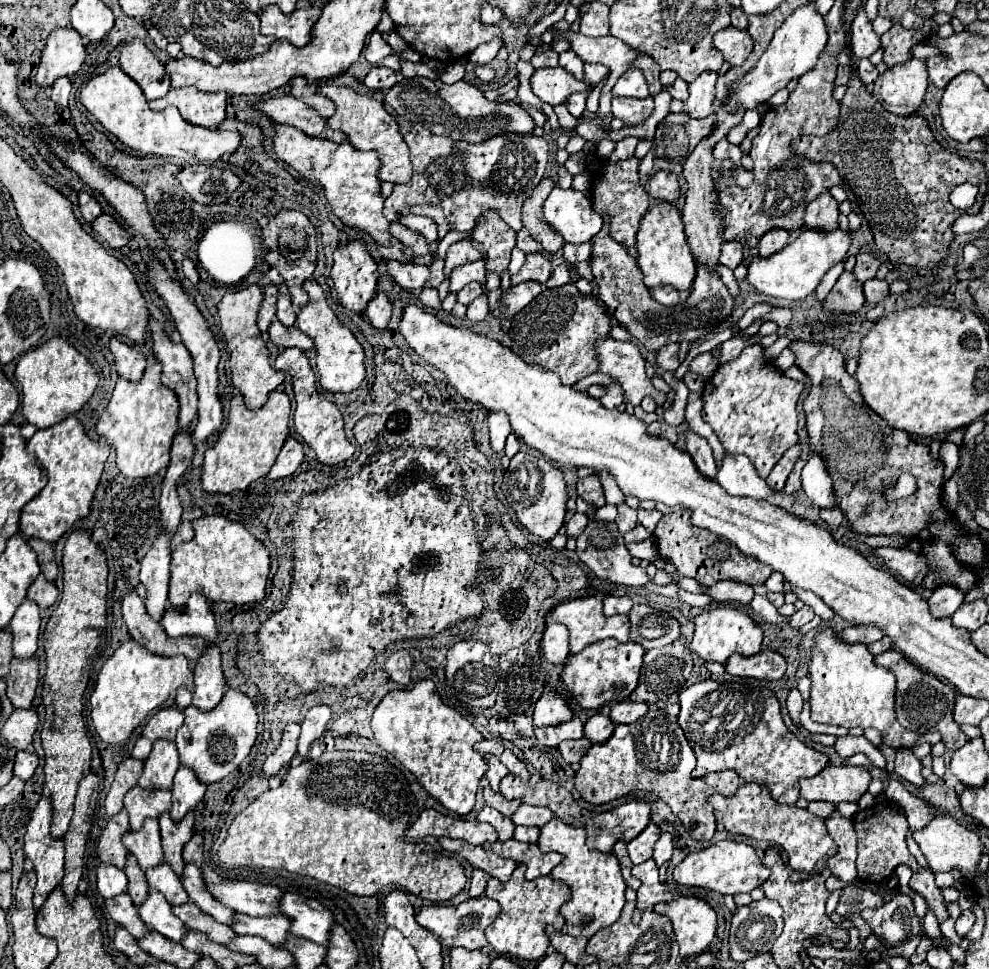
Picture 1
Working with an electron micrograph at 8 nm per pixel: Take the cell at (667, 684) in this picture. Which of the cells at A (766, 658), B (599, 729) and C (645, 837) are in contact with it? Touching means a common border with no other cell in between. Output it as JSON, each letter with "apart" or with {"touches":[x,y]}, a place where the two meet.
{"A":"apart","B":"apart","C":"apart"}

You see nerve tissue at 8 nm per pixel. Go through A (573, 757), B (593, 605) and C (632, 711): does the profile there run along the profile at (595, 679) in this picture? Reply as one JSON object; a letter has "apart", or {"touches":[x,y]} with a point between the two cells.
{"A":"apart","B":{"touches":[599,641]},"C":{"touches":[617,701]}}

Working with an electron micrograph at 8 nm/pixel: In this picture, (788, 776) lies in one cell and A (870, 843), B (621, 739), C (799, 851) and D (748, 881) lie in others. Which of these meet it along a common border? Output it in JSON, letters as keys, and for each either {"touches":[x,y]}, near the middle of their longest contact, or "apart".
{"A":"apart","B":{"touches":[694,758]},"C":{"touches":[770,791]},"D":"apart"}

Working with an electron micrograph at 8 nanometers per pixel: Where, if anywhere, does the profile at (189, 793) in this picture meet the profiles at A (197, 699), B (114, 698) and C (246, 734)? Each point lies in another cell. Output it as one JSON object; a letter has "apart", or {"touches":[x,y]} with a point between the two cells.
{"A":"apart","B":"apart","C":{"touches":[194,774]}}

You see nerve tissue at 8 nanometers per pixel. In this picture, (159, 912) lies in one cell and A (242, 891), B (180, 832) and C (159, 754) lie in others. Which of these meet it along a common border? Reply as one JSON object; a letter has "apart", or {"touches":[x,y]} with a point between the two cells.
{"A":"apart","B":"apart","C":"apart"}

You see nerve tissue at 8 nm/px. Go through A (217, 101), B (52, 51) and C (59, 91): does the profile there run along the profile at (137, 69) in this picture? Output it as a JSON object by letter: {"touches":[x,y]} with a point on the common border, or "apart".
{"A":{"touches":[160,97]},"B":"apart","C":"apart"}

